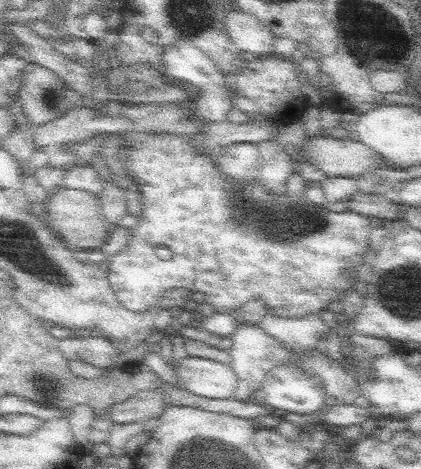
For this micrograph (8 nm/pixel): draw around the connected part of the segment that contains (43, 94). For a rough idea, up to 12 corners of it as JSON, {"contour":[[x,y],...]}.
{"contour":[[29,62],[18,91],[35,127],[75,103],[49,68]]}

